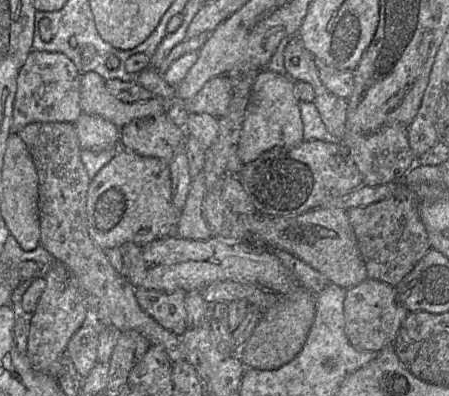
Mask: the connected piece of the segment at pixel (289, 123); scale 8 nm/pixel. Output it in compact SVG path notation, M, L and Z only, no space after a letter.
M269 69L258 74L252 86L238 142L238 156L243 164L256 160L274 147L294 148L304 141L300 104L294 92L294 80Z

